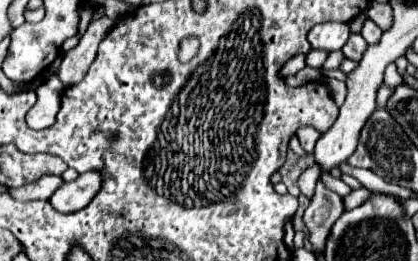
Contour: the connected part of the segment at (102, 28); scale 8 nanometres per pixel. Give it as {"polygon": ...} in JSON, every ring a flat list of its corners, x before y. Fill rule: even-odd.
{"polygon":[[101,18,97,22,91,22,87,32,83,34,81,42,65,52,63,56,63,62,59,66,59,78,63,82,63,86,71,86,71,84,77,84,85,78,91,62,95,60,97,56,97,46,99,42,107,36,107,32,115,26,115,22,111,18]]}

